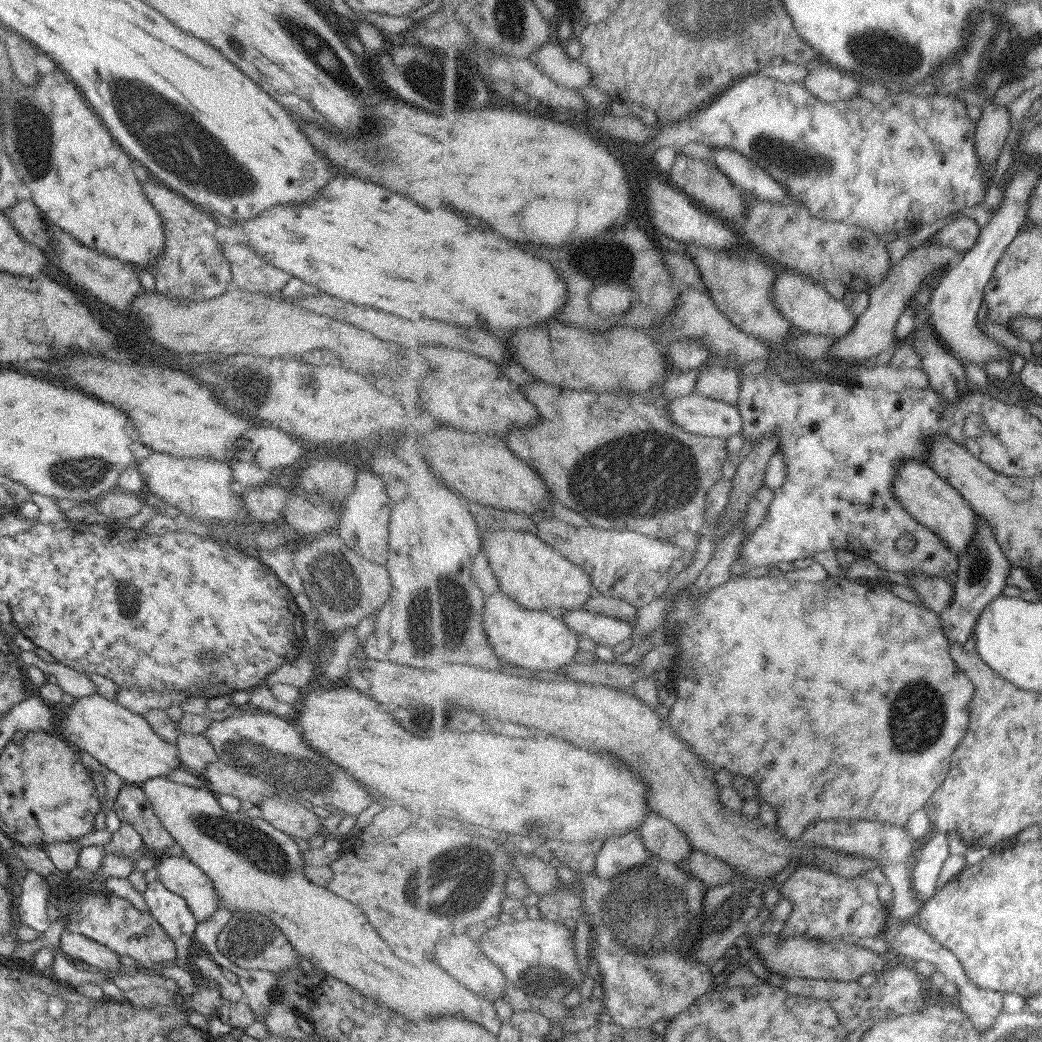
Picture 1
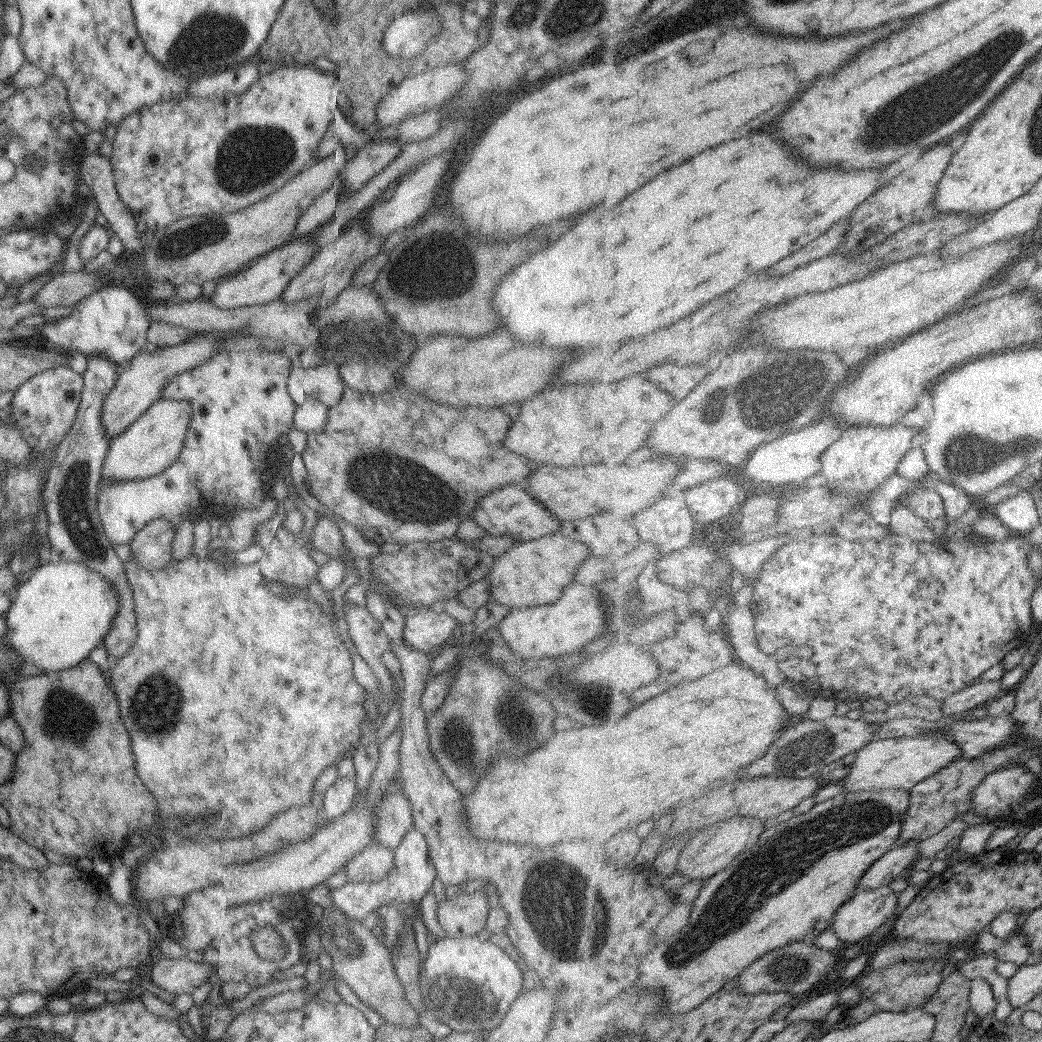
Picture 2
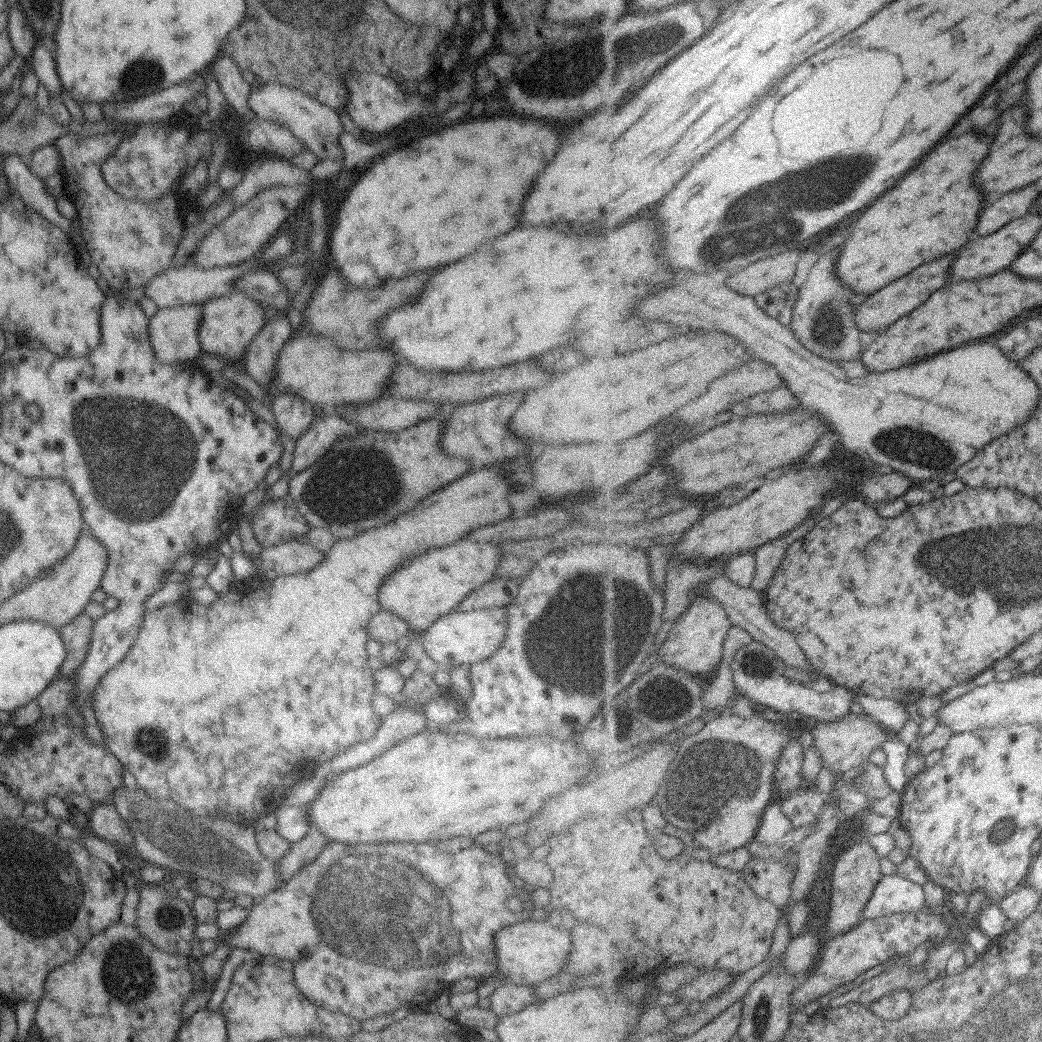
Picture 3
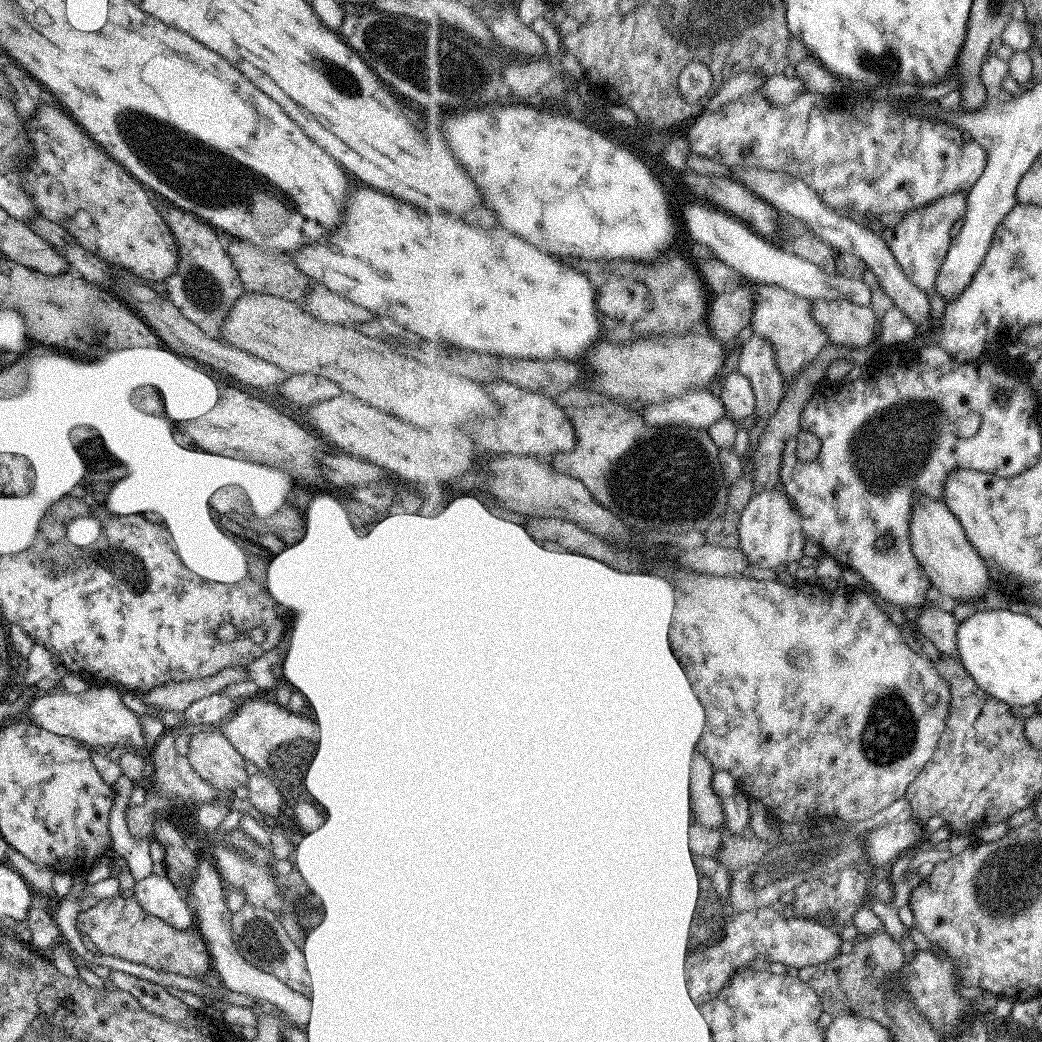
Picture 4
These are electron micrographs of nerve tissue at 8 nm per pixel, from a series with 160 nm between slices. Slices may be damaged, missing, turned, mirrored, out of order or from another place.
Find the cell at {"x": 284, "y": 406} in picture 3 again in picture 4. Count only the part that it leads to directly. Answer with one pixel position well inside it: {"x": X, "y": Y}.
{"x": 738, "y": 393}

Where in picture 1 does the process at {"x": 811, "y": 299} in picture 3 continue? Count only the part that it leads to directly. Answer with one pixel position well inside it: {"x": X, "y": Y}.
{"x": 189, "y": 265}

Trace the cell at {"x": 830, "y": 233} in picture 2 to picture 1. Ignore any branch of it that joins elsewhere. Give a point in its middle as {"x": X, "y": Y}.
{"x": 249, "y": 274}

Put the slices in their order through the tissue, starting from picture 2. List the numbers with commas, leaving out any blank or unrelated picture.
2, 1, 4, 3

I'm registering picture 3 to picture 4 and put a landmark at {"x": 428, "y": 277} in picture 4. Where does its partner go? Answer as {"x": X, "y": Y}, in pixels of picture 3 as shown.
{"x": 613, "y": 277}

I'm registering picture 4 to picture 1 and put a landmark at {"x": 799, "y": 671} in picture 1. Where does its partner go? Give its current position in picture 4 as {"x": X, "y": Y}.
{"x": 779, "y": 679}

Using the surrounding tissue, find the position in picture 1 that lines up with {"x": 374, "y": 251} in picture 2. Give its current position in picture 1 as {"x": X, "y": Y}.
{"x": 653, "y": 239}

